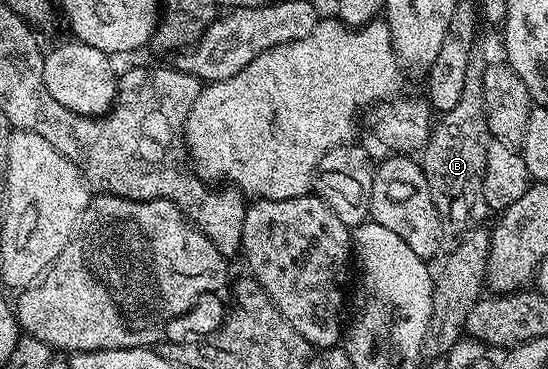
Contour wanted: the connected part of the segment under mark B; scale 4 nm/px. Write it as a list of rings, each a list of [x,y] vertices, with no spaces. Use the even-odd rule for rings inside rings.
[[[476,48],[469,56],[469,68],[465,68],[465,88],[461,100],[449,108],[434,123],[431,139],[421,151],[421,165],[425,180],[429,180],[429,192],[439,213],[444,235],[458,240],[470,230],[482,227],[489,217],[485,204],[483,181],[485,180],[485,152],[493,141],[489,124],[485,120],[485,92],[481,80],[485,76],[488,59],[483,59],[482,49]]]

